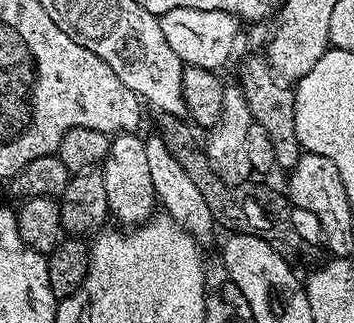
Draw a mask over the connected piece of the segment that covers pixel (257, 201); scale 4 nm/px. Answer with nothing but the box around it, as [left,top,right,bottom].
[156,112,302,259]

